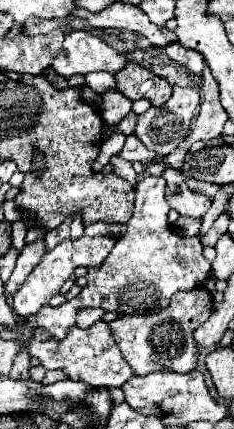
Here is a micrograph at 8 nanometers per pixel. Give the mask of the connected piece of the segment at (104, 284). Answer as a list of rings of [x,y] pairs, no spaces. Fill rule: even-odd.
[[[144,178],[136,186],[136,208],[126,222],[126,232],[116,242],[104,266],[88,270],[88,284],[76,298],[58,308],[46,306],[40,312],[30,314],[24,322],[32,328],[46,328],[54,338],[64,338],[66,330],[74,326],[76,310],[82,306],[122,314],[150,314],[166,308],[174,292],[200,286],[210,274],[210,262],[202,256],[202,244],[198,238],[182,238],[168,228],[170,206],[164,200],[164,188],[164,178]]]

